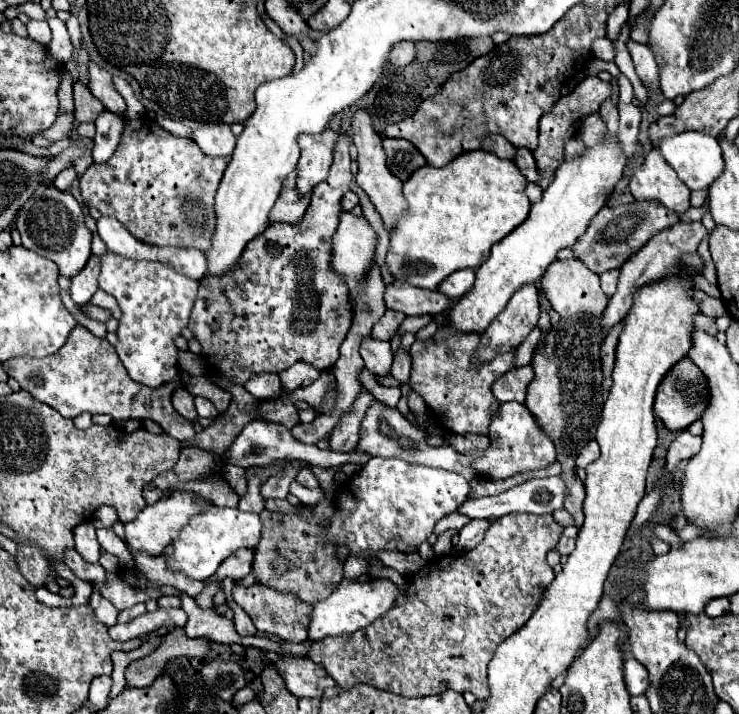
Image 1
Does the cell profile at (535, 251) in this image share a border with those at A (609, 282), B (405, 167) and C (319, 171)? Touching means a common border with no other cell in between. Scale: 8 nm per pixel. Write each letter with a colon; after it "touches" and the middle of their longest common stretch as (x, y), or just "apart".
A: apart
B: apart
C: apart

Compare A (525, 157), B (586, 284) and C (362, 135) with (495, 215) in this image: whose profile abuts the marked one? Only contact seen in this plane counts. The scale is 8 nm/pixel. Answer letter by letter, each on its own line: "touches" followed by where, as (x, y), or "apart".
A: touches (519, 170)
B: apart
C: touches (406, 204)

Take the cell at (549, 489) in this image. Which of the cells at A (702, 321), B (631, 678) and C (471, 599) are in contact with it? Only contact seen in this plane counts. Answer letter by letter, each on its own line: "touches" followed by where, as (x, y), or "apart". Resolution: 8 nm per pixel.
A: apart
B: apart
C: touches (523, 512)

